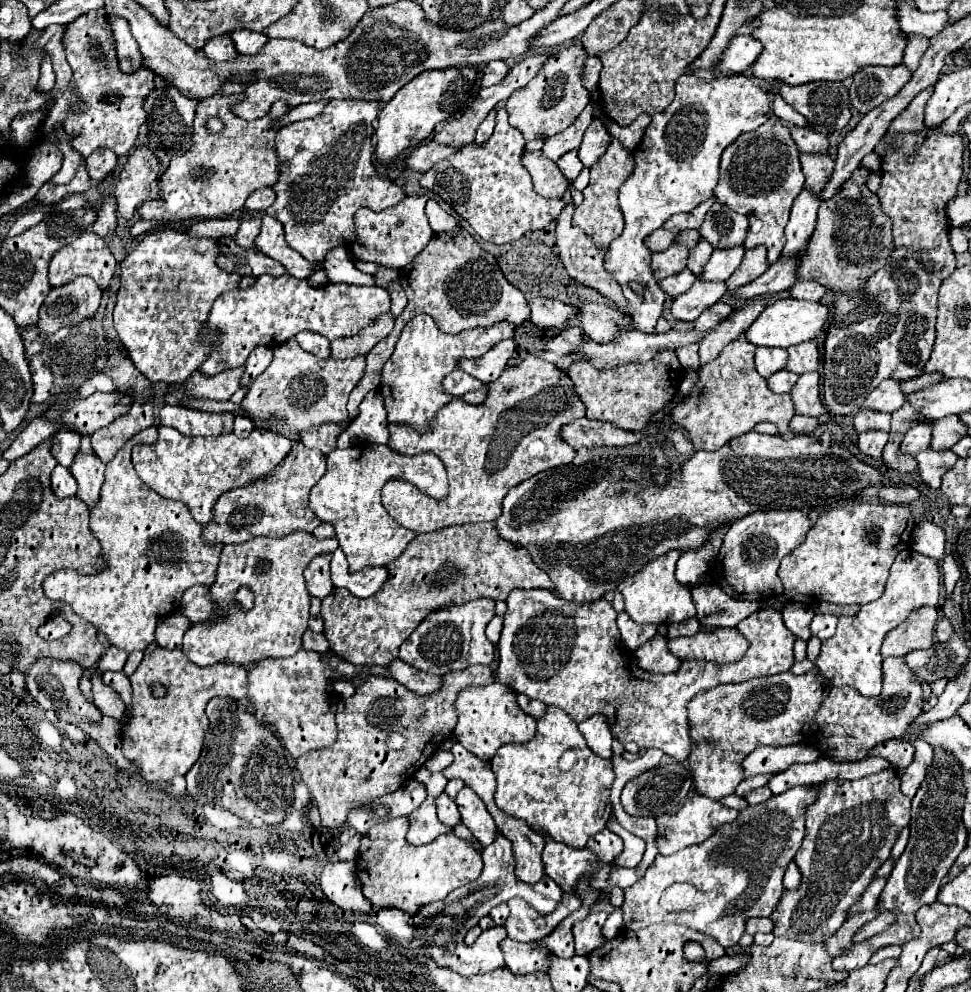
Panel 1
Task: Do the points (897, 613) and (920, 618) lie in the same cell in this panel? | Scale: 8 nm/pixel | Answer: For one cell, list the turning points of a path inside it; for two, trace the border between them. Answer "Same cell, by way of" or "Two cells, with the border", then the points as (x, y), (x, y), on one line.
Two cells, with the border (884, 658), (880, 650), (885, 637), (897, 625), (903, 623), (909, 616), (909, 613), (924, 606), (937, 606)

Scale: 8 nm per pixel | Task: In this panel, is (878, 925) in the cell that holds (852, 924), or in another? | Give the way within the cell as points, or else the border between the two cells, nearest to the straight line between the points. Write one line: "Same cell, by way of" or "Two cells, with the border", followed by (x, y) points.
Two cells, with the border (852, 944), (853, 935), (866, 922), (872, 921), (877, 916), (878, 909)

